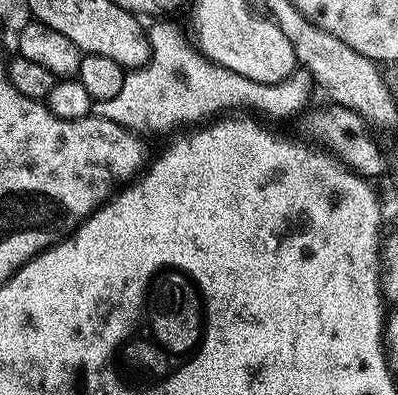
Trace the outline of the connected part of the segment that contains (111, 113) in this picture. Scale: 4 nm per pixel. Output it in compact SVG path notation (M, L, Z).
M174 23L149 24L148 34L150 62L145 67L131 70L124 77L124 86L112 101L94 103L92 107L93 114L116 121L116 125L124 129L135 133L174 131L177 127L190 129L227 113L257 113L284 119L304 110L310 99L312 80L305 69L295 70L289 79L280 83L248 81L248 77L240 77L240 73L232 73L232 69L214 63L209 56L202 54L191 36L189 39Z

